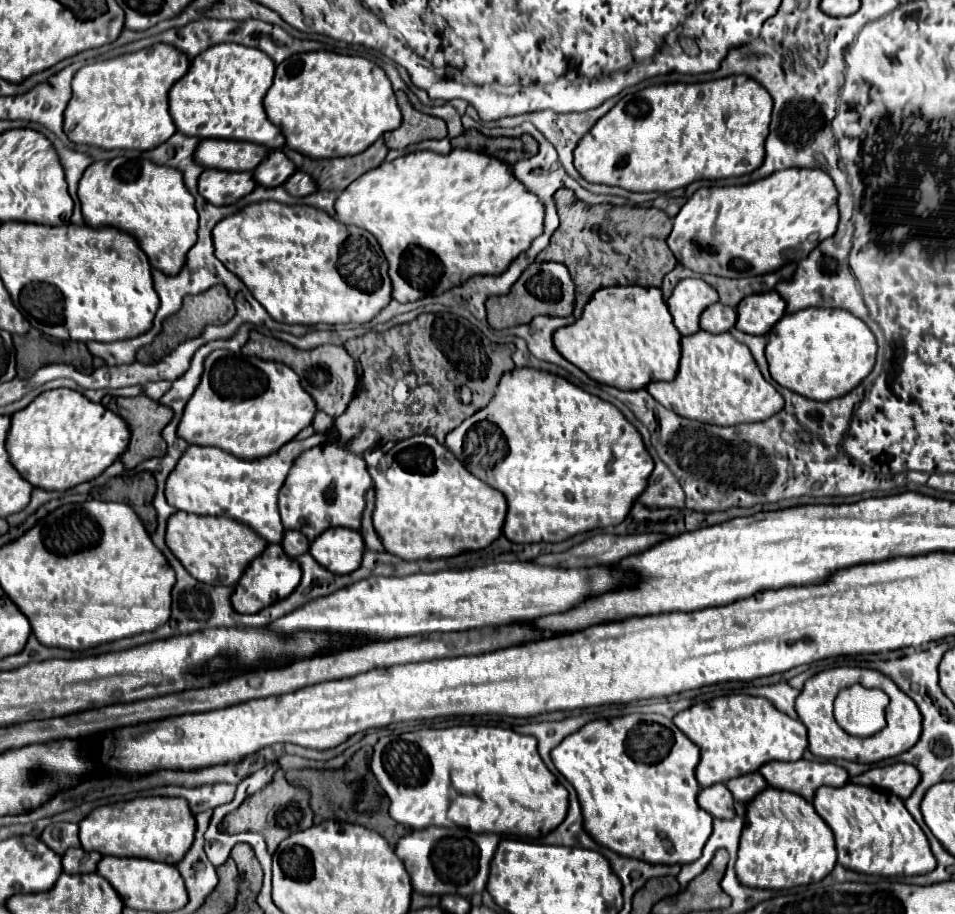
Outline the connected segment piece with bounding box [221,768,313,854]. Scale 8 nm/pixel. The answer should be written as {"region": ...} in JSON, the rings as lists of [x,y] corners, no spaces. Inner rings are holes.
{"region":[[[279,768],[273,774],[273,780],[259,790],[257,794],[249,796],[233,814],[227,814],[221,822],[221,832],[245,832],[253,830],[263,834],[269,852],[273,854],[281,840],[285,840],[289,834],[305,830],[313,826],[313,810],[309,806],[309,792],[305,788],[297,788],[285,780],[285,772]]]}

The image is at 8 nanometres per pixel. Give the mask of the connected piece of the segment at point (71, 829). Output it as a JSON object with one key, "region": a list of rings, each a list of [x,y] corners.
{"region":[[[55,822],[49,824],[43,834],[41,840],[59,856],[65,854],[67,848],[79,846],[79,826],[73,822]]]}

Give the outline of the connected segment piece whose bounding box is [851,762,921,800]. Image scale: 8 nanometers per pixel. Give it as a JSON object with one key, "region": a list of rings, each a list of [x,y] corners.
{"region":[[[901,762],[893,766],[883,766],[883,768],[871,768],[851,778],[851,782],[855,784],[897,794],[901,800],[909,798],[909,794],[915,790],[919,780],[921,780],[919,770],[913,768],[913,764],[901,764]]]}

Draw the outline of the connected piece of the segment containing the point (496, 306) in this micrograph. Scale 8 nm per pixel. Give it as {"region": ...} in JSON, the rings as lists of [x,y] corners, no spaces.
{"region":[[[543,262],[531,264],[515,282],[515,292],[511,288],[505,296],[491,296],[487,300],[487,322],[491,328],[509,328],[513,324],[529,324],[535,316],[571,316],[575,306],[575,286],[565,270],[565,264],[557,262]]]}

